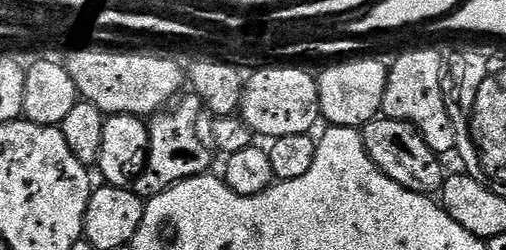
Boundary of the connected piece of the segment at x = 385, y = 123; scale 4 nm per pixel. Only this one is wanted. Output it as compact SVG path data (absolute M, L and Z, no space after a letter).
M378 117L370 119L359 132L371 161L387 177L391 177L391 181L403 185L403 189L408 191L429 195L436 192L443 182L441 163L433 156L428 141L417 131L420 130L404 119Z

